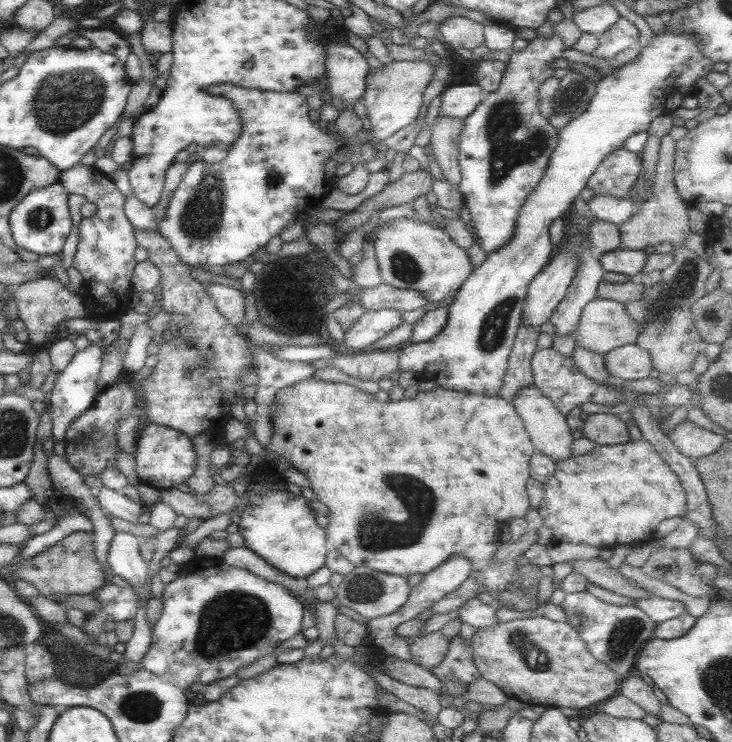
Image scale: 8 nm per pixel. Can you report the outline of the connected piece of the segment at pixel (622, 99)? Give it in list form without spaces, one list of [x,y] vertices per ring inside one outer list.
[[[664,28],[662,32],[658,34],[654,33],[654,38],[650,40],[650,43],[645,47],[640,49],[639,55],[636,56],[632,62],[627,62],[622,66],[617,67],[617,69],[610,74],[603,75],[602,79],[595,83],[596,89],[594,96],[589,103],[584,105],[584,111],[568,122],[568,124],[559,128],[558,142],[553,153],[550,155],[550,160],[548,161],[548,168],[544,172],[544,176],[541,181],[535,186],[530,194],[526,197],[524,204],[521,206],[521,211],[517,218],[517,225],[515,228],[515,236],[508,241],[506,245],[499,246],[499,249],[494,250],[494,252],[488,253],[484,262],[480,266],[474,268],[474,270],[468,275],[468,278],[464,281],[464,284],[456,292],[456,298],[449,306],[448,320],[446,326],[437,334],[432,340],[426,342],[413,343],[412,345],[403,348],[402,352],[399,353],[399,368],[402,372],[413,372],[416,374],[416,379],[418,382],[428,382],[433,381],[438,384],[442,390],[456,390],[460,392],[466,392],[468,394],[484,394],[487,396],[498,396],[500,394],[500,388],[504,385],[504,374],[508,370],[508,357],[510,356],[513,342],[515,341],[515,336],[518,334],[518,329],[521,326],[521,316],[523,311],[523,304],[526,300],[527,288],[530,282],[534,280],[534,277],[550,262],[552,256],[554,256],[556,248],[551,243],[549,237],[549,226],[552,224],[553,220],[567,215],[573,210],[573,202],[576,197],[580,196],[580,192],[584,190],[587,186],[588,179],[592,177],[592,174],[598,168],[600,162],[607,157],[608,154],[614,152],[616,149],[622,148],[624,142],[628,140],[632,135],[638,134],[640,132],[647,132],[650,128],[650,122],[654,120],[657,116],[662,116],[663,114],[671,114],[677,108],[682,106],[682,100],[686,96],[691,96],[694,94],[695,88],[699,80],[706,77],[707,74],[713,71],[714,67],[713,60],[710,60],[706,55],[701,53],[701,44],[695,39],[690,38],[690,36],[684,36],[684,34],[674,34],[670,32],[668,28]]]

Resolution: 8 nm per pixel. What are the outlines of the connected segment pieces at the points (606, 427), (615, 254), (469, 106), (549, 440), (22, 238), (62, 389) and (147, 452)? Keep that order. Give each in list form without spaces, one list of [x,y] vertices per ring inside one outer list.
[[[608,413],[590,414],[581,431],[584,433],[583,437],[592,440],[596,445],[616,446],[632,440],[626,417]]]
[[[618,248],[601,254],[599,259],[605,271],[618,272],[638,279],[642,275],[647,255],[643,250]]]
[[[461,84],[452,85],[451,87],[445,88],[440,95],[442,105],[440,107],[440,115],[438,117],[464,119],[468,115],[472,114],[481,102],[484,102],[484,99],[487,98],[489,93],[477,84]]]
[[[534,384],[526,386],[526,389],[520,391],[512,399],[512,404],[516,413],[520,415],[531,444],[537,452],[546,454],[555,462],[571,457],[574,438],[572,436],[573,432],[568,427],[567,417],[560,413],[555,404],[548,397],[542,395]]]
[[[54,183],[44,188],[31,190],[9,214],[9,227],[12,238],[18,247],[36,252],[40,256],[58,254],[66,237],[72,230],[72,219],[68,210],[69,192],[60,184]]]
[[[92,341],[91,345],[81,351],[76,351],[72,361],[57,374],[56,384],[50,393],[50,411],[52,411],[52,432],[54,442],[64,440],[72,423],[93,406],[98,396],[96,382],[100,376],[103,364],[104,348]]]
[[[145,422],[139,432],[136,445],[135,473],[141,483],[152,488],[167,489],[185,482],[194,472],[196,451],[194,451],[192,439],[178,430]]]

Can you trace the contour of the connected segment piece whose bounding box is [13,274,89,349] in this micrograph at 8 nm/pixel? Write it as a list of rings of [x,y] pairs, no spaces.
[[[54,274],[15,286],[13,299],[17,306],[17,318],[24,322],[29,332],[29,342],[32,345],[36,344],[38,349],[42,344],[46,344],[51,334],[56,332],[60,322],[70,318],[89,317],[85,295],[72,293],[60,283]]]

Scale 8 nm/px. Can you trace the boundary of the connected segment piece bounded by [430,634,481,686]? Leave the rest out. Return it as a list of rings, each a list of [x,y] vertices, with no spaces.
[[[458,634],[451,639],[448,653],[444,660],[432,671],[442,682],[453,678],[462,680],[467,686],[481,678],[472,658],[472,642],[466,645]]]

